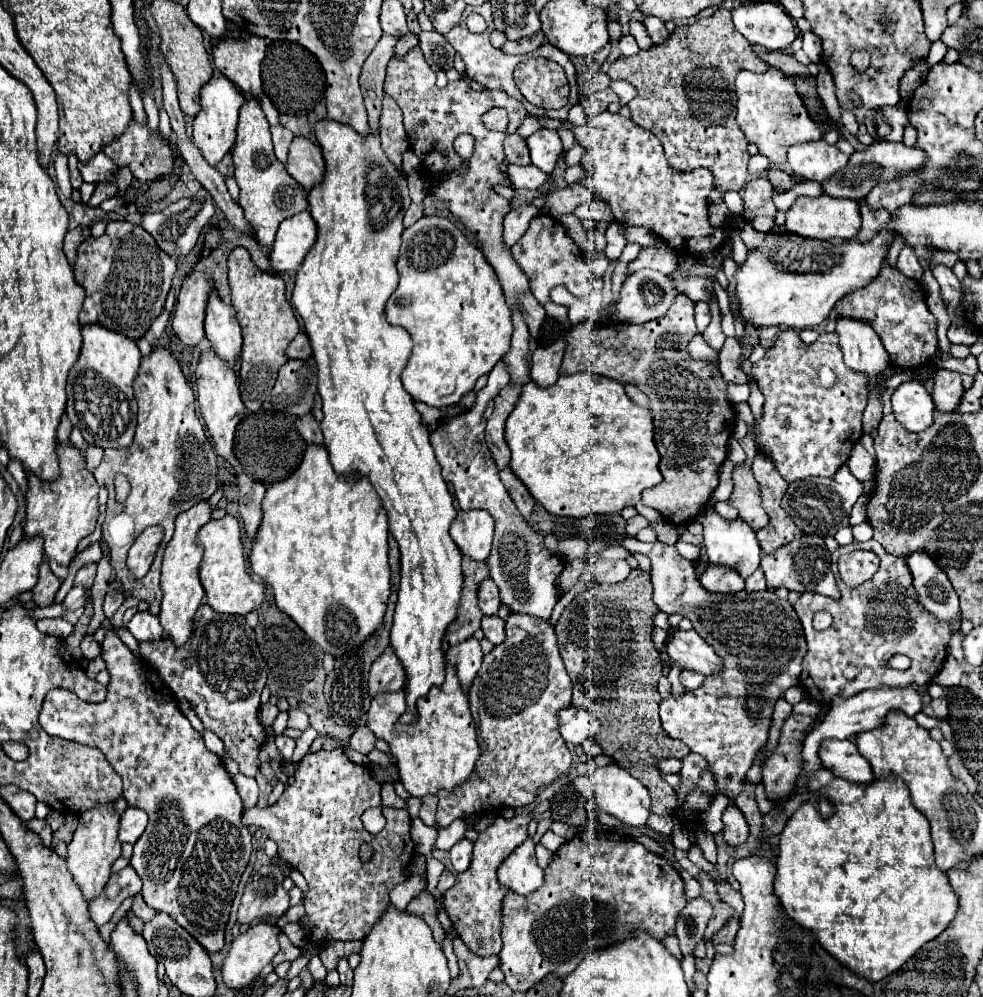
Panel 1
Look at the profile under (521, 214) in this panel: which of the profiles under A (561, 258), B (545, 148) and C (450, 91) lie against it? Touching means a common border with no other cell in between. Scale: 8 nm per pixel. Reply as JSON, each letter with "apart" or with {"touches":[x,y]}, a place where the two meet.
{"A":{"touches":[525,230]},"B":"apart","C":{"touches":[503,229]}}

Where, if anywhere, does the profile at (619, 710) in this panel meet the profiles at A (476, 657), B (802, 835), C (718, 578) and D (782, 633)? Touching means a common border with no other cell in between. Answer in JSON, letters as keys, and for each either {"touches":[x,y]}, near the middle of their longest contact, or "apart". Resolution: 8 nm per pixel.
{"A":"apart","B":"apart","C":"apart","D":{"touches":[667,732]}}

